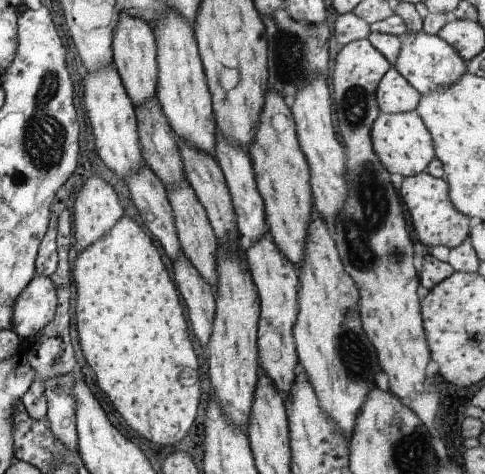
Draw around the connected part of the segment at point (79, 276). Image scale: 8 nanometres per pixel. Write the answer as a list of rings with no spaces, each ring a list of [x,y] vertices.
[[[126,216],[110,232],[102,238],[101,241],[90,246],[84,253],[78,253],[77,261],[74,264],[74,282],[76,283],[76,326],[80,335],[80,344],[82,345],[82,354],[86,356],[86,362],[92,366],[92,370],[96,372],[96,380],[98,386],[106,392],[106,396],[112,400],[112,404],[116,406],[116,410],[122,414],[122,418],[126,420],[126,424],[136,430],[138,434],[142,434],[144,438],[152,440],[152,442],[160,442],[160,444],[174,444],[176,440],[180,440],[186,430],[192,426],[196,414],[198,414],[198,404],[200,404],[200,364],[198,358],[194,354],[194,346],[190,342],[188,336],[188,322],[184,318],[184,308],[180,304],[176,286],[170,278],[170,274],[166,272],[162,258],[158,254],[158,248],[152,244],[150,236],[132,220]]]

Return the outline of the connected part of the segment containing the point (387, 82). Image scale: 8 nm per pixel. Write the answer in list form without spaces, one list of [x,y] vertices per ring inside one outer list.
[[[392,65],[378,84],[376,98],[380,112],[405,113],[418,107],[421,94]]]

